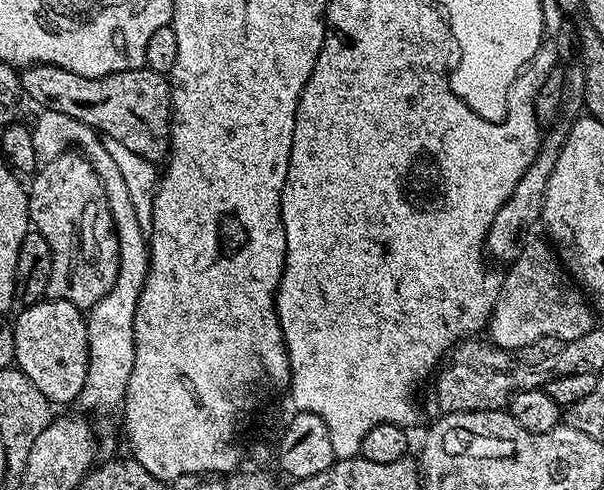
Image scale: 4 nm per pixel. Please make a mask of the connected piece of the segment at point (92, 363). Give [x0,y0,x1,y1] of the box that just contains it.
[30,110,151,413]

